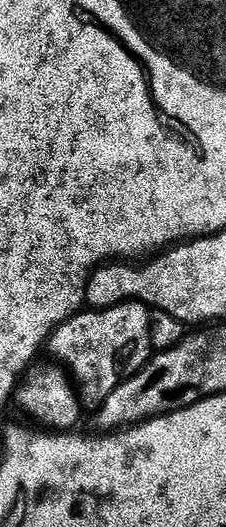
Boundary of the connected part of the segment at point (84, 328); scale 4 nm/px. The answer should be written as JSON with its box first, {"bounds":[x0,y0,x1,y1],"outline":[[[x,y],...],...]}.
{"bounds":[48,301,151,406],"outline":[[[128,301],[110,309],[79,311],[50,334],[48,350],[58,360],[55,362],[68,370],[81,400],[87,406],[101,406],[120,382],[127,377],[135,377],[150,362],[150,315],[151,310],[141,301]]]}

